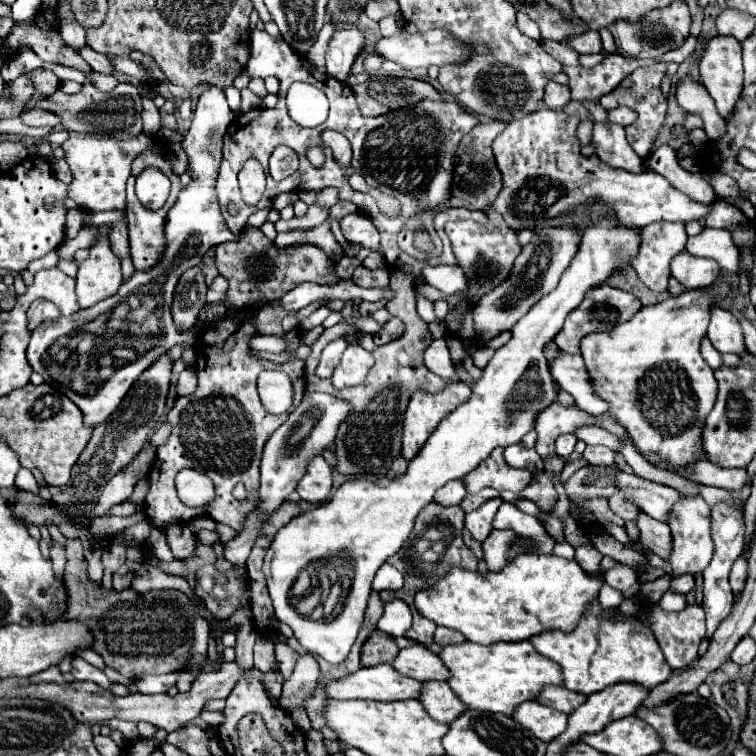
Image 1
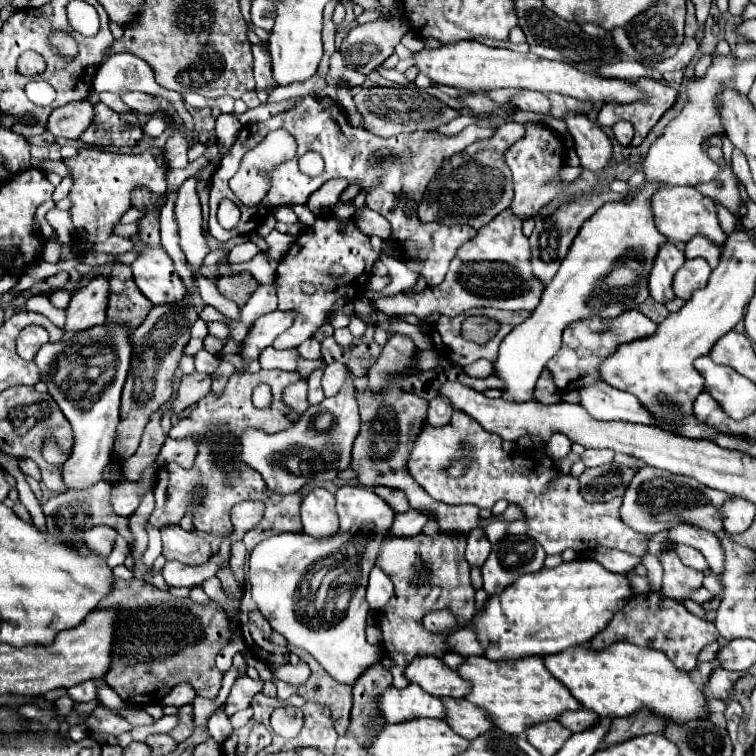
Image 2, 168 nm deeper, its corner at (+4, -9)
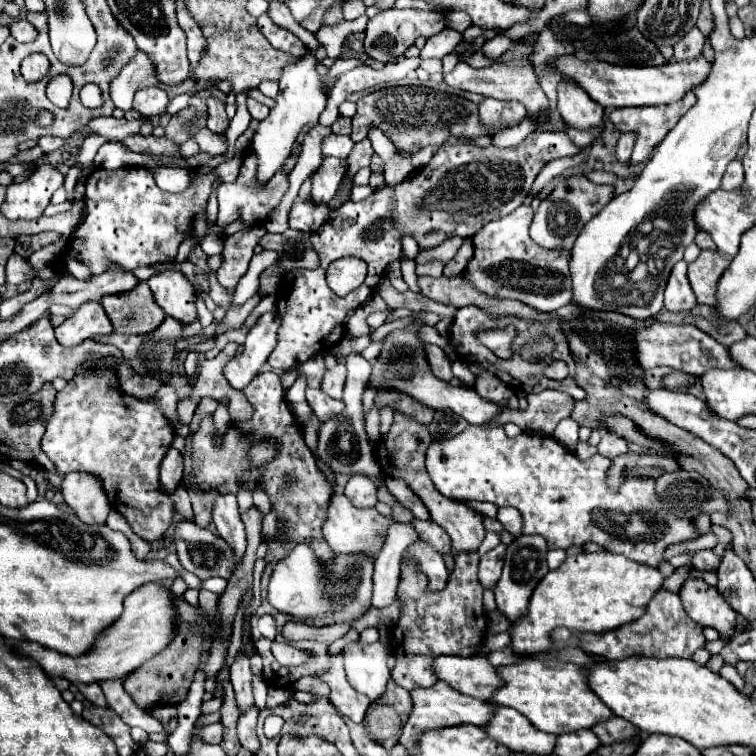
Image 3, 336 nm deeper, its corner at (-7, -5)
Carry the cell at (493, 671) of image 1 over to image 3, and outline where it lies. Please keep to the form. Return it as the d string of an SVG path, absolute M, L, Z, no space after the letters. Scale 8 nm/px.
M524 657L512 665L496 667L496 673L504 683L492 693L492 701L520 711L536 729L544 733L558 735L590 729L612 715L612 711L586 685L584 671L574 663L556 661L550 657Z

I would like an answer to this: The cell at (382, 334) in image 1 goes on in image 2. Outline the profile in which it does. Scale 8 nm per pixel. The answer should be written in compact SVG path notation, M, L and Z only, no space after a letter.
M391 335L381 357L369 371L369 389L379 393L385 375L393 371L409 371L409 367L413 367L413 351L417 351L417 345L407 335Z

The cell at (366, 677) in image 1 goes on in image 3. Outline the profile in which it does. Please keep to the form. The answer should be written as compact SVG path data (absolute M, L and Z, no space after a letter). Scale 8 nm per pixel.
M438 681L430 689L416 689L416 691L412 691L412 697L414 697L414 709L408 715L408 721L406 721L402 737L400 737L400 743L410 753L414 753L416 737L422 731L432 729L432 727L450 727L450 725L462 725L462 723L482 727L484 723L488 723L488 717L492 717L492 707L494 707L494 703L490 703L490 701L480 701L480 699L474 699L474 697L468 697L468 695L454 691L444 681Z

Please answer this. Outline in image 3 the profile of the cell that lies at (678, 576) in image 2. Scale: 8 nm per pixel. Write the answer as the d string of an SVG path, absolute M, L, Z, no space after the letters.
M688 575L688 579L684 581L682 589L680 589L680 599L682 599L682 605L686 609L686 613L700 625L704 627L714 627L720 631L722 637L732 637L734 631L736 631L736 611L724 601L724 597L718 593L716 587L710 587L704 579L698 579L698 577L692 577Z

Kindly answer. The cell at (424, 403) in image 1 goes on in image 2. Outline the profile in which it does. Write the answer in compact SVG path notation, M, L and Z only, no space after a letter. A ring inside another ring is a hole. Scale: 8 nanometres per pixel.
M453 411L451 423L445 427L423 425L423 429L417 435L411 457L409 457L409 473L433 499L443 501L447 505L471 503L471 505L477 505L481 509L491 509L499 499L505 499L507 503L519 505L523 515L525 515L525 521L527 521L527 535L531 539L535 539L537 543L541 543L541 547L545 549L547 555L563 553L565 549L583 551L583 545L587 549L597 547L597 545L613 547L619 551L627 551L631 555L645 555L647 553L649 537L641 535L641 533L633 531L631 527L625 527L625 523L621 523L621 515L619 515L621 497L611 499L607 503L587 503L579 493L579 479L569 475L569 473L567 475L559 473L559 469L555 467L555 461L549 459L543 451L529 449L529 451L519 453L519 459L515 459L513 455L509 455L501 449L501 437L499 435L485 431L477 421L473 421L469 415L465 415L461 411ZM453 459L469 459L469 463L465 467L465 475L447 477L447 467L453 463Z

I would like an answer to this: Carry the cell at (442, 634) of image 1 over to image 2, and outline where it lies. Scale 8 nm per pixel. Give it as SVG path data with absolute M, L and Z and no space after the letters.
M465 627L465 629L455 631L455 633L449 637L449 643L447 643L447 645L449 645L449 651L459 653L459 655L465 655L465 657L483 655L483 653L485 653L485 649L483 649L483 645L479 643L479 639L477 639L473 627Z

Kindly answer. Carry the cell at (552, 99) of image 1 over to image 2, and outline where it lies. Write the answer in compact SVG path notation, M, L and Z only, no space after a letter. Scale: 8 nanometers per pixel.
M519 91L515 93L509 103L523 111L535 111L535 113L549 113L549 99L543 93L537 91Z

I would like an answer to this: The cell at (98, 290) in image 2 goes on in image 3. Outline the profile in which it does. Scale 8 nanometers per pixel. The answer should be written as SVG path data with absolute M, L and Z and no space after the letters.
M98 301L80 305L80 309L70 319L56 327L56 339L60 339L64 347L74 347L80 345L84 339L106 333L112 333L112 323Z

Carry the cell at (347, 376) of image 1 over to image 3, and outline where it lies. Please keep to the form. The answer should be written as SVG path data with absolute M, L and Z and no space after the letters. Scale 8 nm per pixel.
M338 363L334 369L328 369L322 379L324 393L328 393L332 399L342 399L344 383L346 383L346 365L344 363Z

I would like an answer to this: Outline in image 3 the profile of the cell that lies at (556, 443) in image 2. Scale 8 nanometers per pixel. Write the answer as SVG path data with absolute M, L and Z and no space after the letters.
M570 417L568 419L562 419L558 425L556 425L556 431L552 435L564 449L568 451L574 451L576 449L576 443L578 443L578 423L572 421Z

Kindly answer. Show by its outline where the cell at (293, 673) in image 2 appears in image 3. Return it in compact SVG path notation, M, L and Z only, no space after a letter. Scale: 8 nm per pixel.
M334 657L330 669L320 673L318 677L324 683L328 683L330 687L329 699L333 705L336 705L340 715L348 717L354 723L362 723L364 713L366 713L366 709L370 705L370 699L364 693L358 693L356 689L350 687L350 683L346 681L346 675L344 675L342 659Z

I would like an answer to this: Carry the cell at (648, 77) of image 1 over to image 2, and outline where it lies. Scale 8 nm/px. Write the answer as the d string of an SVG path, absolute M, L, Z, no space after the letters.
M639 79L637 81L649 95L645 103L627 103L627 105L617 105L617 103L607 103L599 111L597 123L601 127L611 127L617 121L629 121L635 127L635 137L631 141L633 147L641 145L641 141L647 137L647 133L653 129L653 125L663 117L665 111L673 107L677 101L679 91L671 87L663 87L653 79Z

